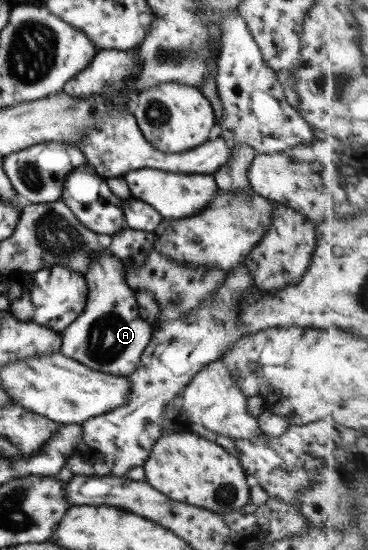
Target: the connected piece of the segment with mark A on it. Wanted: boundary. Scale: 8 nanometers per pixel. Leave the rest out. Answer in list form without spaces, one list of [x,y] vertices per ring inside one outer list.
[[[107,250],[89,259],[84,279],[86,303],[81,314],[61,332],[59,353],[80,362],[91,370],[116,377],[127,377],[138,365],[143,349],[149,343],[152,326],[139,317],[134,292],[124,279],[125,269],[119,259]]]

